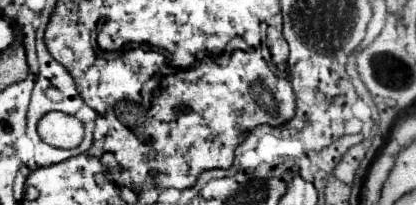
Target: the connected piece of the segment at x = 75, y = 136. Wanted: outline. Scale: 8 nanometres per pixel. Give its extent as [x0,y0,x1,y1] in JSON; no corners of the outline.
[37,111,83,149]

